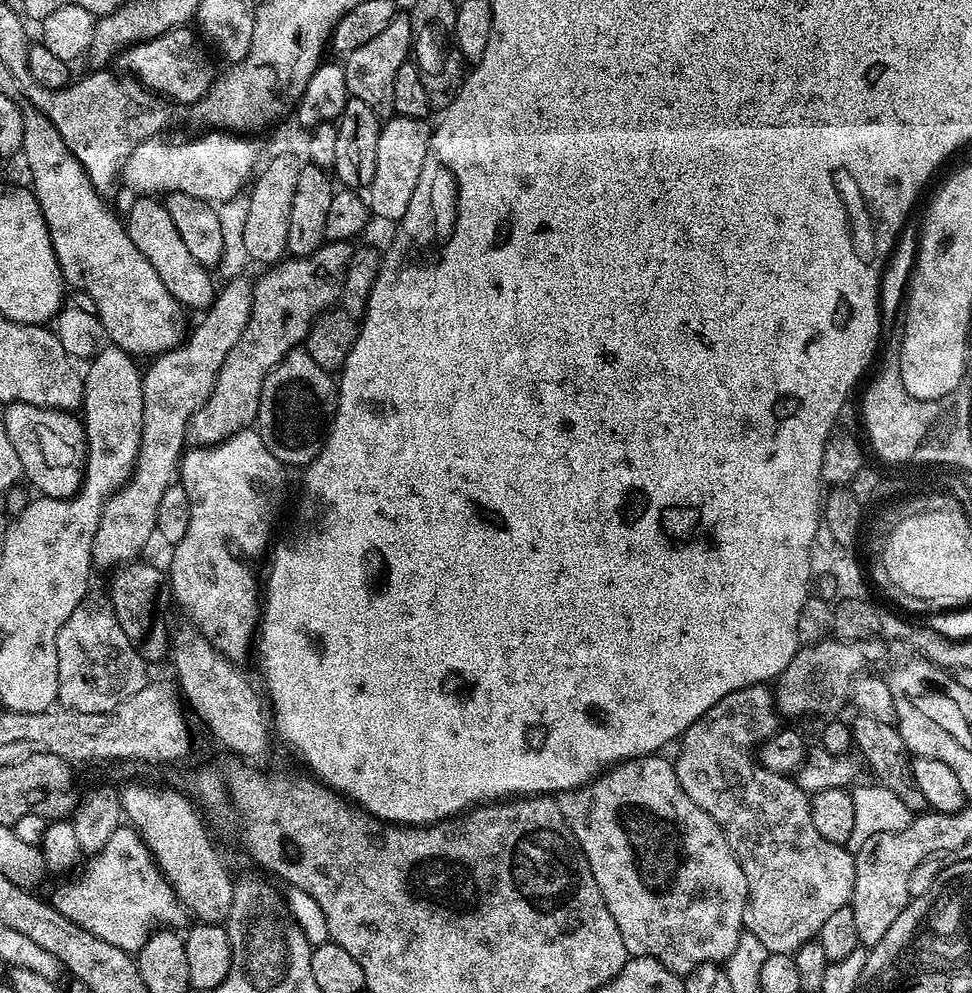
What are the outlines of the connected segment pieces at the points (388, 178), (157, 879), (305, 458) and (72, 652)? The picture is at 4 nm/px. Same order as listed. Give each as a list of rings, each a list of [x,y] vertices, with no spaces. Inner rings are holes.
[[[391,115],[381,123],[378,134],[378,155],[374,165],[374,178],[366,189],[366,203],[371,215],[380,220],[400,221],[414,198],[414,186],[418,186],[418,174],[422,174],[422,162],[426,162],[426,150],[430,150],[433,125],[427,119],[406,118]]]
[[[116,828],[114,834],[110,834],[110,842],[89,860],[92,861],[84,869],[79,869],[80,876],[58,885],[56,893],[50,896],[50,903],[66,914],[70,922],[78,922],[82,930],[98,934],[102,942],[110,942],[110,946],[118,946],[118,950],[129,954],[139,952],[153,932],[181,927],[186,909],[168,885],[168,879],[160,873],[135,828]]]
[[[303,347],[293,348],[286,353],[282,362],[278,362],[278,366],[274,366],[274,370],[270,370],[270,374],[264,380],[258,402],[254,431],[260,435],[262,442],[266,442],[266,450],[270,450],[270,454],[274,454],[274,458],[278,458],[286,466],[311,464],[312,459],[320,453],[320,446],[332,423],[332,417],[336,414],[337,387],[333,373],[318,366],[318,362],[314,362],[314,358],[310,358],[310,354],[304,351]]]
[[[91,602],[80,605],[59,628],[55,645],[58,651],[57,703],[67,711],[112,711],[150,682],[148,662],[126,637],[126,632],[111,609],[102,609]]]

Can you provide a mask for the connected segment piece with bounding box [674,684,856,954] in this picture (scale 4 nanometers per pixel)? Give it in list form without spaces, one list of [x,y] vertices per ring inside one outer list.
[[[755,684],[734,690],[710,706],[684,731],[678,741],[680,753],[674,756],[676,777],[694,802],[724,831],[730,850],[746,874],[748,905],[744,911],[744,927],[766,946],[769,954],[795,954],[799,948],[819,937],[822,925],[834,910],[849,907],[854,890],[855,855],[845,845],[826,842],[814,827],[812,801],[795,779],[779,776],[758,762],[757,748],[781,727],[776,711],[776,697],[771,687]]]

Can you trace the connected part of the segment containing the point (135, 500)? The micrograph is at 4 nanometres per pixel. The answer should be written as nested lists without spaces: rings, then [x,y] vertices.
[[[237,274],[227,281],[228,285],[221,287],[212,301],[211,308],[203,313],[200,325],[191,329],[190,335],[181,343],[179,348],[172,348],[169,352],[161,352],[151,361],[149,368],[143,369],[142,375],[142,442],[138,450],[136,468],[132,477],[110,499],[104,502],[102,518],[94,534],[92,547],[92,562],[97,569],[115,569],[121,564],[126,564],[137,559],[136,556],[156,536],[156,519],[158,518],[158,501],[166,486],[174,483],[178,476],[180,458],[186,451],[188,439],[188,420],[210,398],[210,390],[214,390],[214,382],[218,378],[218,370],[222,370],[222,362],[226,362],[226,354],[234,348],[234,342],[246,330],[246,322],[250,318],[252,305],[253,281],[247,280],[244,274]]]

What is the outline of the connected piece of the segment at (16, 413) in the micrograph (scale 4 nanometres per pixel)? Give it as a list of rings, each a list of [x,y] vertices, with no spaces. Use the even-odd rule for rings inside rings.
[[[29,403],[7,405],[3,415],[6,434],[22,462],[25,479],[43,496],[64,499],[80,491],[84,462],[87,457],[87,435],[83,423],[73,413]]]

